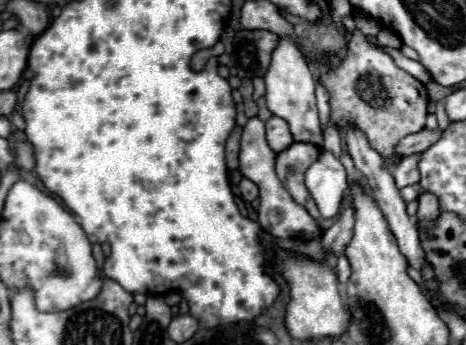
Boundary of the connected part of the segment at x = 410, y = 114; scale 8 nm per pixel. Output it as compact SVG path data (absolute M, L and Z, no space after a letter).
M358 30L352 32L346 58L334 72L322 74L322 84L326 84L326 90L330 92L332 122L338 126L354 122L356 128L366 134L370 146L386 160L394 156L394 148L404 136L420 132L426 124L430 102L426 86L400 70L388 54L368 42L368 38Z

